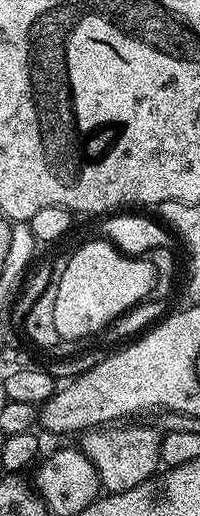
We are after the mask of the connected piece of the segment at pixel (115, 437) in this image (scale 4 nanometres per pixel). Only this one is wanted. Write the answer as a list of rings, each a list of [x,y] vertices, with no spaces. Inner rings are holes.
[[[123,423],[118,427],[99,427],[82,434],[81,448],[83,454],[97,467],[100,486],[107,493],[124,493],[129,487],[137,487],[150,477],[156,476],[160,468],[158,428],[150,429],[147,425]]]

